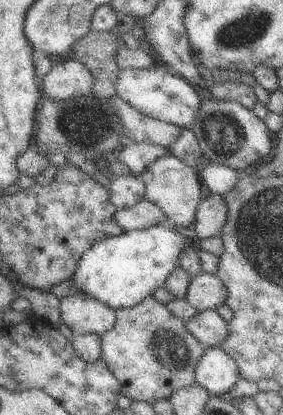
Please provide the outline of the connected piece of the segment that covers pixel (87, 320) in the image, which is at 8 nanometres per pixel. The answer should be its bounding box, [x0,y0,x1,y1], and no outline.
[62,293,118,336]

